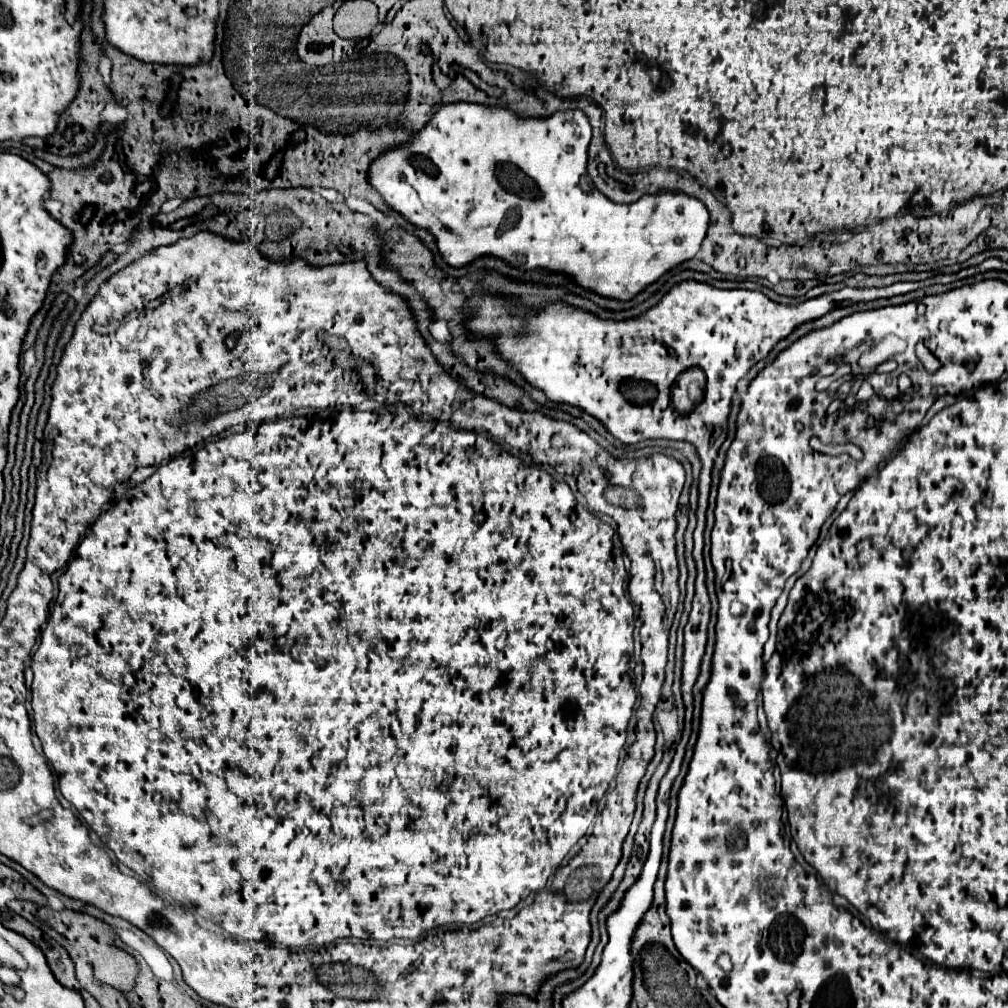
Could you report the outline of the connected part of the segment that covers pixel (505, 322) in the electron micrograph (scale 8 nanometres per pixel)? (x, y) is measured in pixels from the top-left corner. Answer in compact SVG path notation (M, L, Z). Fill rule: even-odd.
M683 281L675 285L657 307L629 321L605 321L593 317L591 313L561 303L549 303L541 311L517 311L517 315L511 315L511 311L505 307L505 301L507 299L499 295L473 295L471 303L475 307L475 313L467 321L467 329L475 337L495 335L493 343L497 353L515 367L519 367L525 379L533 387L545 391L545 395L551 401L563 401L581 407L589 415L597 417L609 429L609 433L623 443L639 443L645 439L673 439L689 441L695 447L699 447L697 453L701 457L703 469L699 481L695 541L697 547L703 547L705 543L701 541L701 537L707 525L705 511L709 507L711 471L717 459L717 449L727 439L727 419L731 411L731 399L737 389L737 381L755 363L765 361L771 349L777 345L777 341L789 337L801 325L801 309L797 309L797 305L785 305L785 309L769 309L773 301L759 291L717 289L713 285L697 281ZM689 367L701 367L705 371L707 387L703 401L691 413L683 415L675 411L675 407L671 405L671 387L675 379ZM625 381L629 381L629 387L633 387L633 397L629 395L629 399L623 395Z

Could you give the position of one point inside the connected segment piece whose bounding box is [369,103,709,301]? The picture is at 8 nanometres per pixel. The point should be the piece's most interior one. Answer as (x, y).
(484, 182)

